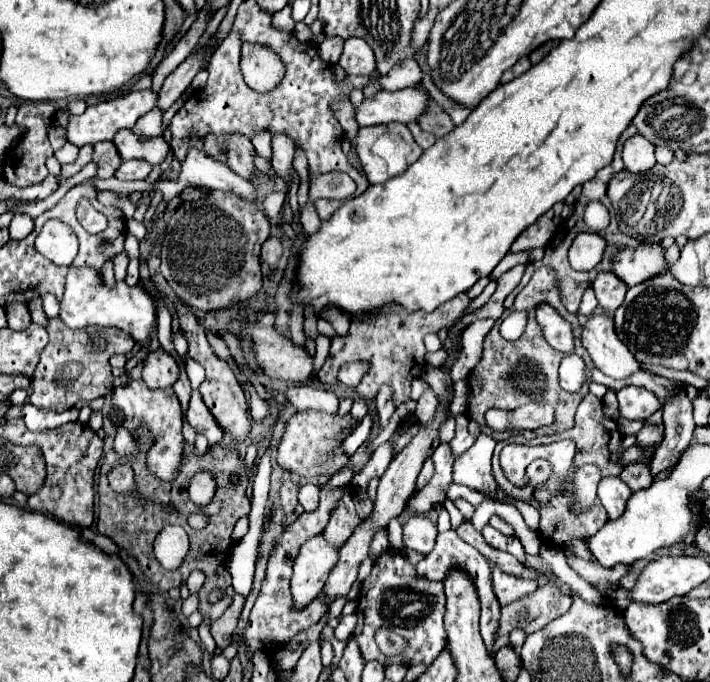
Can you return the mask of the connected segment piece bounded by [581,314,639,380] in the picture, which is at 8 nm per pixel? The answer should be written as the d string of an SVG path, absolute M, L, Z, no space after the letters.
M595 314L583 328L583 346L587 348L595 368L603 374L625 380L637 372L639 362L633 358L629 348L617 338L613 318L607 314Z

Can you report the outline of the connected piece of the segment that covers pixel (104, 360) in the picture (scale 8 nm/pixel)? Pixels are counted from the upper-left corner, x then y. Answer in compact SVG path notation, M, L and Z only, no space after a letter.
M49 318L47 324L49 332L49 344L41 352L41 360L33 374L33 392L29 396L31 404L45 410L63 412L71 406L75 406L79 400L95 400L99 396L105 396L113 388L113 374L109 366L111 354L127 354L135 340L117 328L81 328L71 330L65 328L61 318Z

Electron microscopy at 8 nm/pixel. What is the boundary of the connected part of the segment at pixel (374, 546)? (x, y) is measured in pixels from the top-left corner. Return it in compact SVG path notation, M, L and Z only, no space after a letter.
M385 528L385 530L379 530L372 541L369 557L373 561L375 561L384 551L387 551L389 548L389 541L385 532L388 532L387 528Z

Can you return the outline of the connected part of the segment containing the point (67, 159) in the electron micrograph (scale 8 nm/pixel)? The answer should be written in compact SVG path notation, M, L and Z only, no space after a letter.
M66 142L65 145L54 153L55 158L61 165L72 163L78 156L79 148L70 142Z

